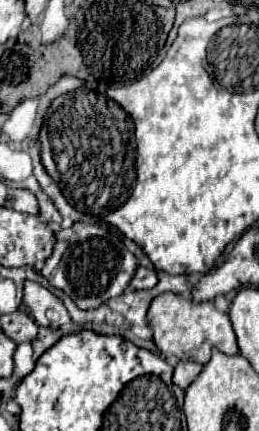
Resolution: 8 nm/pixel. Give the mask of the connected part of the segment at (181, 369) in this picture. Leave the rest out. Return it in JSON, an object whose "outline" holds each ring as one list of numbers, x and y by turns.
{"outline":[[179,361,175,365,175,375,173,375,173,383,181,389,187,389,189,383,201,373,203,365,195,363,195,361]]}

